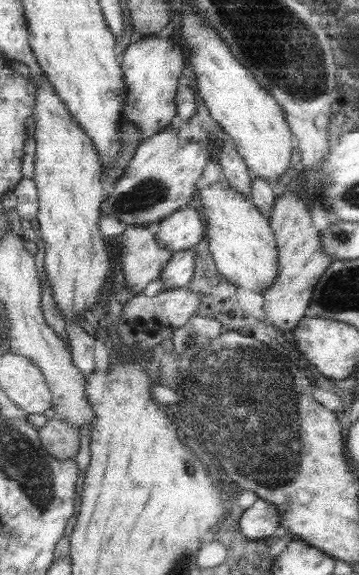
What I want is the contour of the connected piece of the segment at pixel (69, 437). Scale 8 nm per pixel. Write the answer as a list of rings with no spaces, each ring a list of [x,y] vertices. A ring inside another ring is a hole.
[[[53,418],[40,432],[44,446],[54,458],[70,460],[78,454],[80,434],[66,420]]]

